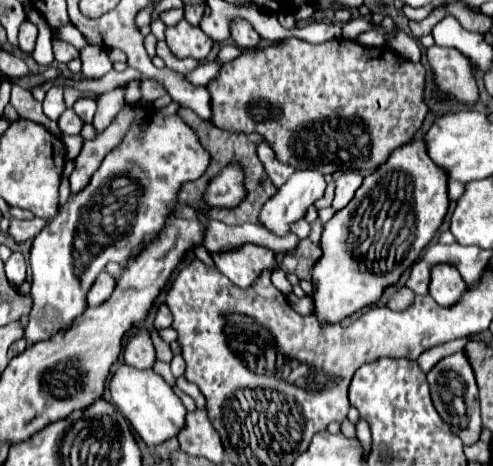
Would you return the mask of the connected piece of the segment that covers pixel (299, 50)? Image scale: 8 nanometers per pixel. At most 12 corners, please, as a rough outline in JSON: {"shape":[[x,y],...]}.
{"shape":[[290,37],[208,85],[214,123],[322,175],[376,169],[426,67]]}

